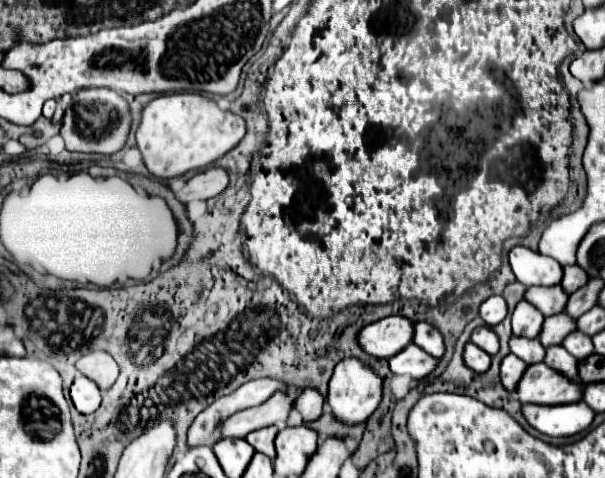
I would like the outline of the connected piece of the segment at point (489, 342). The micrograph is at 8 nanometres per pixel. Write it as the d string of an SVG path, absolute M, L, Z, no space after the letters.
M489 326L475 328L473 334L471 334L471 342L477 344L481 350L485 350L489 356L497 354L497 350L499 350L499 338Z

